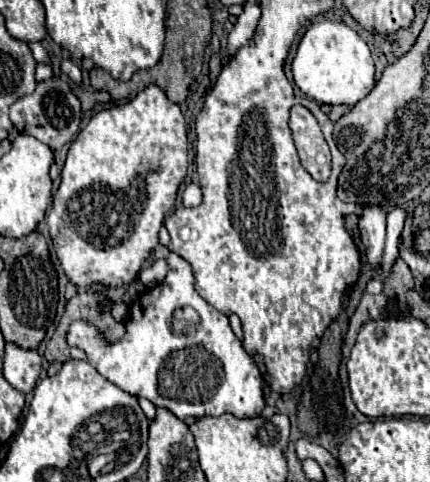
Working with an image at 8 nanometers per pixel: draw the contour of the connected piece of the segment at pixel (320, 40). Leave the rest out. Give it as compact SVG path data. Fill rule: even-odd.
M316 20L310 24L292 60L292 76L300 92L320 104L354 106L376 84L374 62L366 42L358 36L356 30L348 28L344 22L332 20Z

